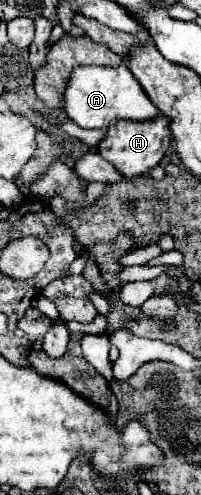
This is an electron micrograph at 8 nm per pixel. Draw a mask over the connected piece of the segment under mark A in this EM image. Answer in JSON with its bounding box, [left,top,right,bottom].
[63,63,159,129]

